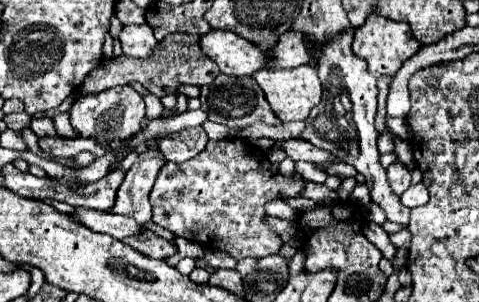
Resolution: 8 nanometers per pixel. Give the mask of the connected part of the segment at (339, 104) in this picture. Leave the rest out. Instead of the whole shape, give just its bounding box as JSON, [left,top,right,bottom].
[300,33,410,225]

